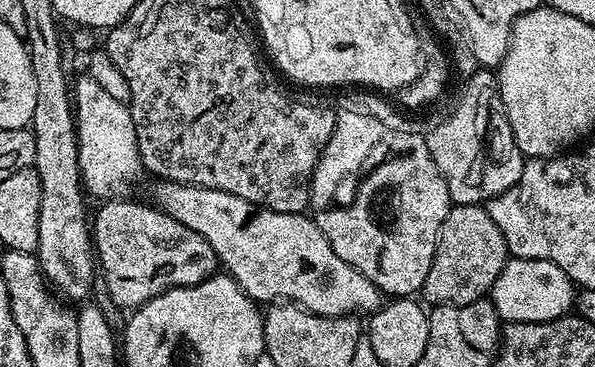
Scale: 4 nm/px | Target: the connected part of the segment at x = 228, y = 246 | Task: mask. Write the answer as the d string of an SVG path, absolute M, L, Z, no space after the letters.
M158 180L155 183L153 203L162 211L167 212L172 219L178 220L184 226L200 234L212 246L218 263L229 276L245 290L256 302L289 302L297 304L308 312L318 316L354 316L358 312L373 314L382 307L384 294L360 270L348 266L336 250L317 230L309 230L301 234L298 244L292 245L292 238L286 234L292 220L289 212L273 212L250 204L244 198L236 198L236 194L228 194L215 188L201 188L195 184L178 184L175 180Z

